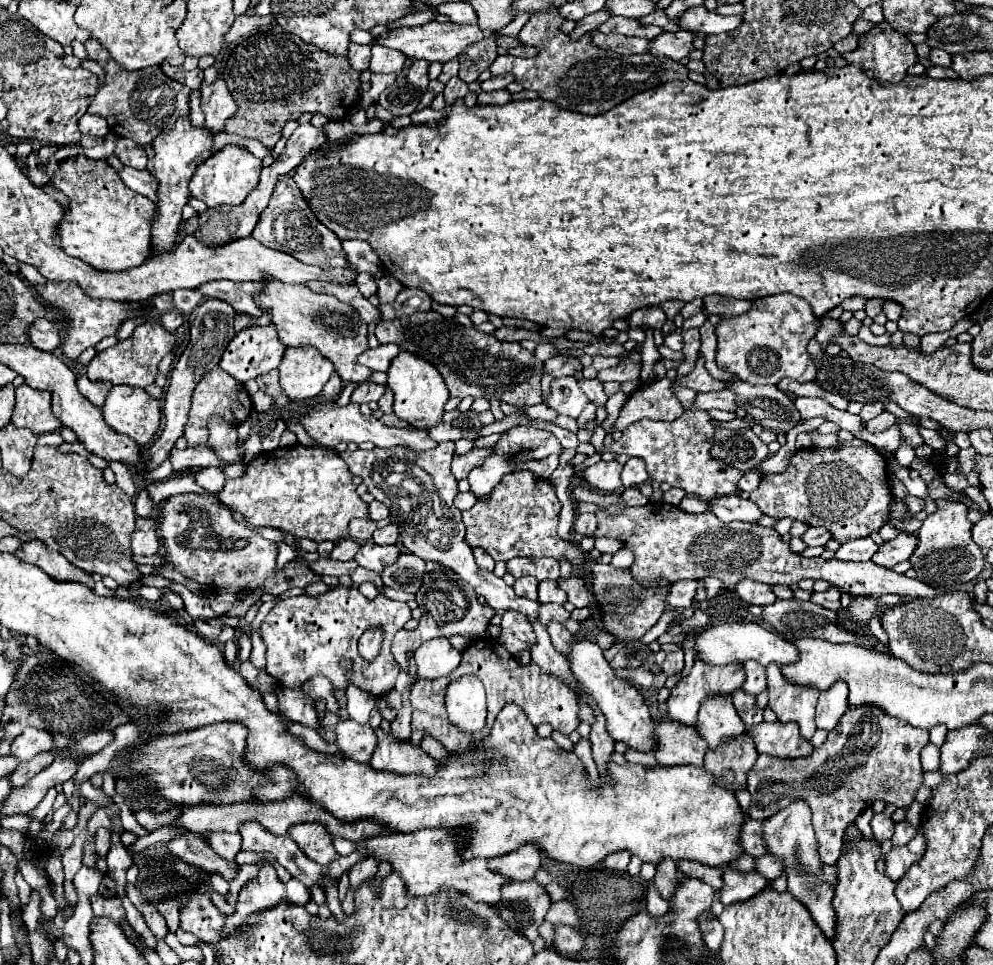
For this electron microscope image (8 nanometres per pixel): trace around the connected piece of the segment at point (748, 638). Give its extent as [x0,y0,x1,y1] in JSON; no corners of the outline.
[693,623,797,667]

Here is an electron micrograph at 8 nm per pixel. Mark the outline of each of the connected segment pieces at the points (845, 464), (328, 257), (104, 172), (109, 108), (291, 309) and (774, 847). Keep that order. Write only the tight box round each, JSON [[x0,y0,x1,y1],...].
[[749,445,893,543],[251,175,349,269],[49,155,155,271],[85,39,189,157],[253,277,371,383],[763,801,835,941]]

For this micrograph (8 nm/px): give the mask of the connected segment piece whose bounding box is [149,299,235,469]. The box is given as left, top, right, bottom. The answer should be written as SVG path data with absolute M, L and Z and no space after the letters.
M205 299L201 305L197 305L193 309L193 313L189 315L189 329L191 329L191 341L187 345L187 349L183 351L181 359L177 361L175 369L171 371L171 379L169 379L169 387L165 391L165 401L163 401L163 415L165 415L165 427L159 435L159 439L151 445L149 449L149 469L159 467L165 457L169 455L169 451L175 447L175 441L183 435L183 427L187 423L187 413L189 413L189 405L191 405L191 395L193 389L197 387L197 383L201 381L201 377L205 373L209 373L221 359L225 347L229 345L229 341L235 337L233 331L233 319L235 319L235 309L219 299Z

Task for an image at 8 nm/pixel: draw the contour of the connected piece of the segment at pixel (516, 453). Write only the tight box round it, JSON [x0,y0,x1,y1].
[467,425,563,497]

